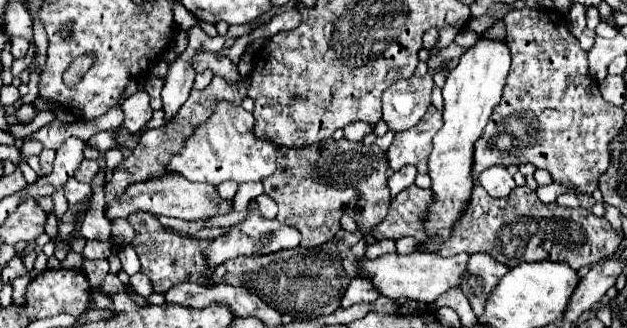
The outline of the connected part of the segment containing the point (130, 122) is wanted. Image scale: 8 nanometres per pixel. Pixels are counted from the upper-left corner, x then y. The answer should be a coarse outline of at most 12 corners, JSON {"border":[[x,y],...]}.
{"border":[[139,91],[123,101],[123,127],[137,133],[153,115]]}

